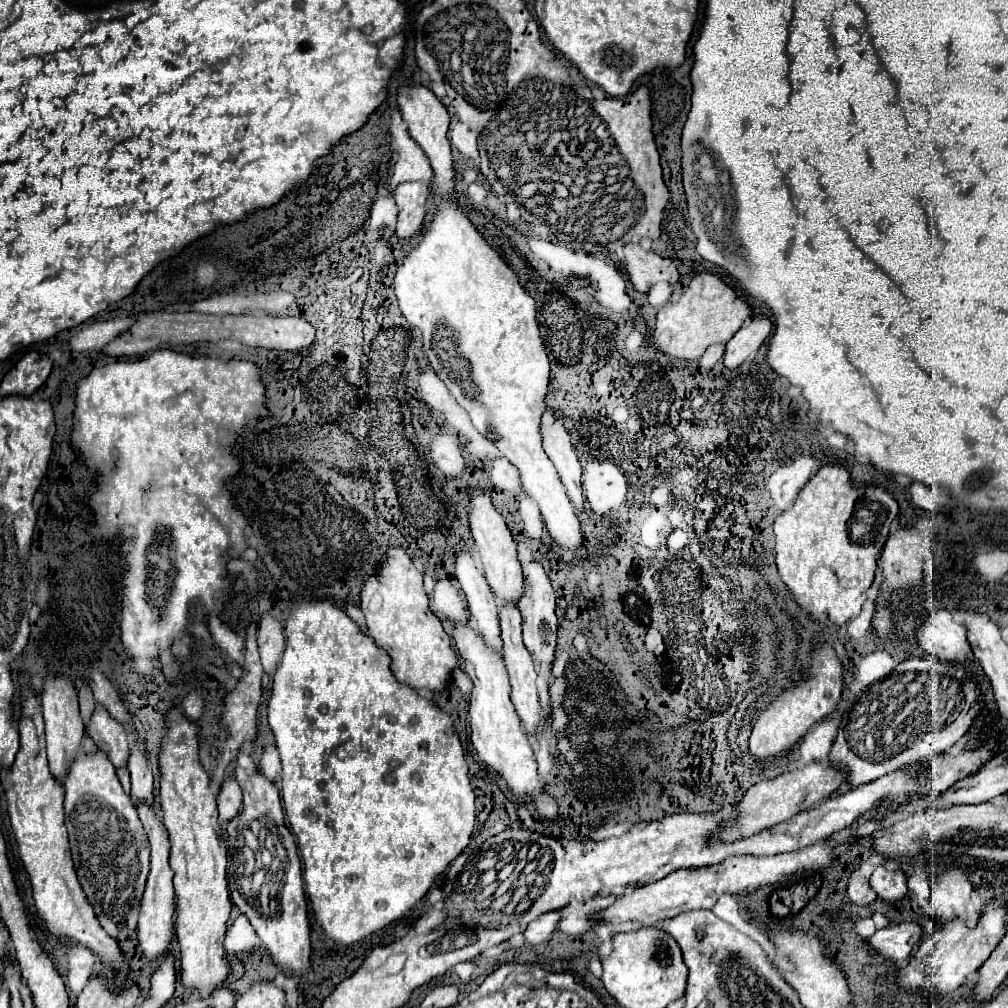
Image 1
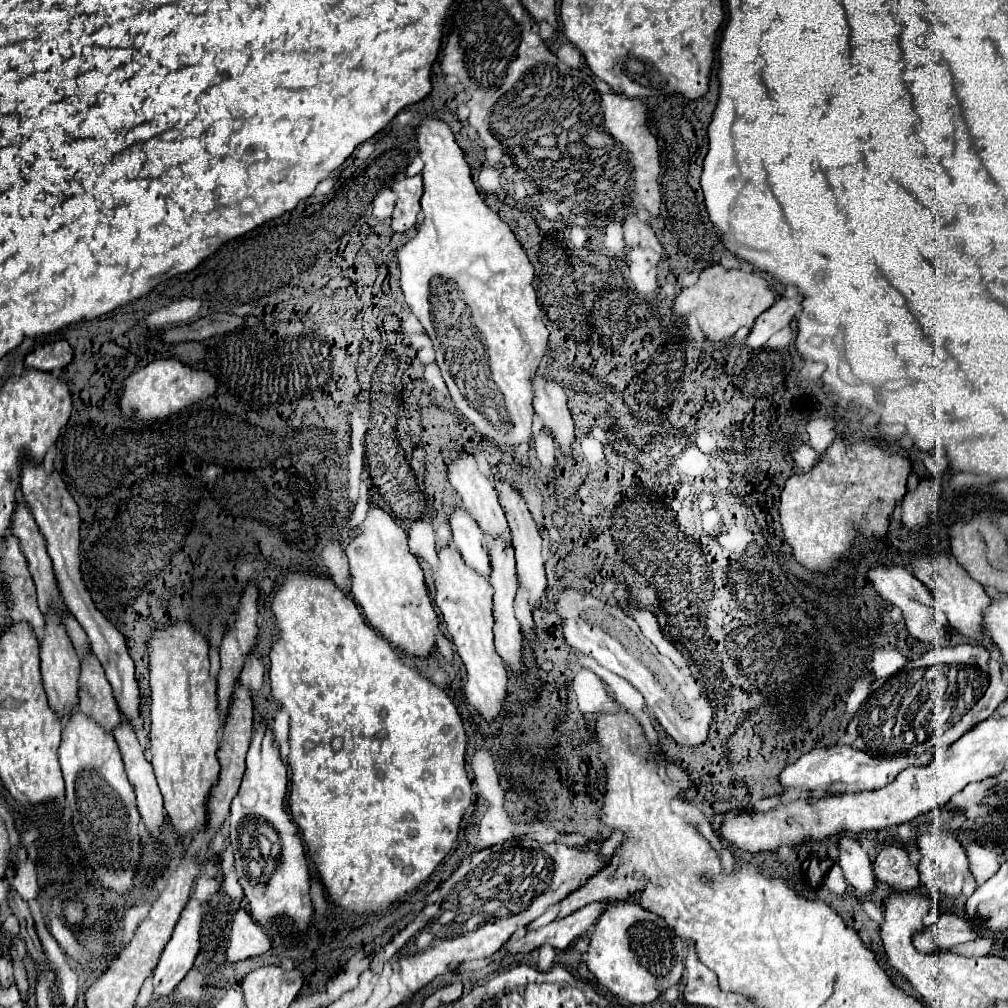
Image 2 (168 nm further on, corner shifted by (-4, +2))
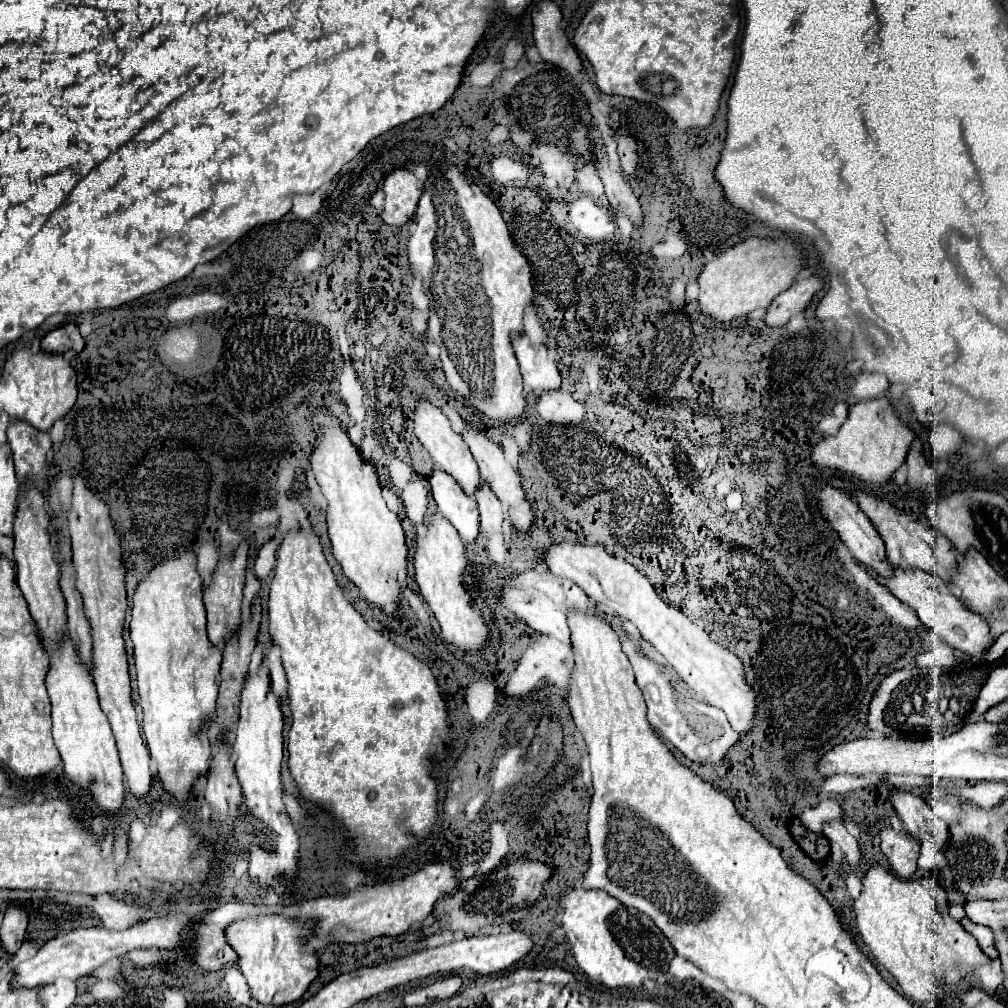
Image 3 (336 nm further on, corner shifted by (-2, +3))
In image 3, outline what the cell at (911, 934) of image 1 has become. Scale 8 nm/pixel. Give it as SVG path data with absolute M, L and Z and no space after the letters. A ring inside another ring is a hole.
M962 918L960 920L960 924L978 940L978 946L980 946L980 950L990 958L990 960L994 960L996 958L996 948L994 948L994 932L990 930L990 928L984 928L984 926L980 926L980 924L974 924L974 922L970 922L968 918Z

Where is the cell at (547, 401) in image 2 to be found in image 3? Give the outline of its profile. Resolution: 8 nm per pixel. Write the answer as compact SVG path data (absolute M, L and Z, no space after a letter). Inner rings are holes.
M526 332L512 336L512 344L520 362L526 390L532 390L538 396L544 390L560 388L558 366L548 358L548 348L544 344L532 344Z

